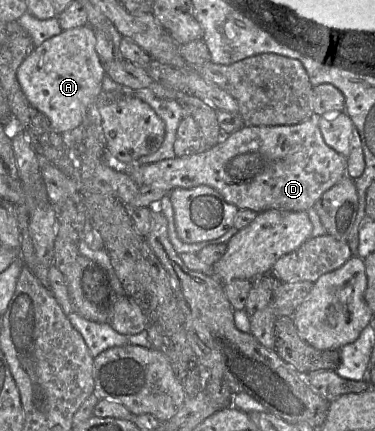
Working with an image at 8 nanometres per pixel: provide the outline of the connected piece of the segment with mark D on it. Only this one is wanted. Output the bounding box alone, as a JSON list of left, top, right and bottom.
[128,114,346,213]

